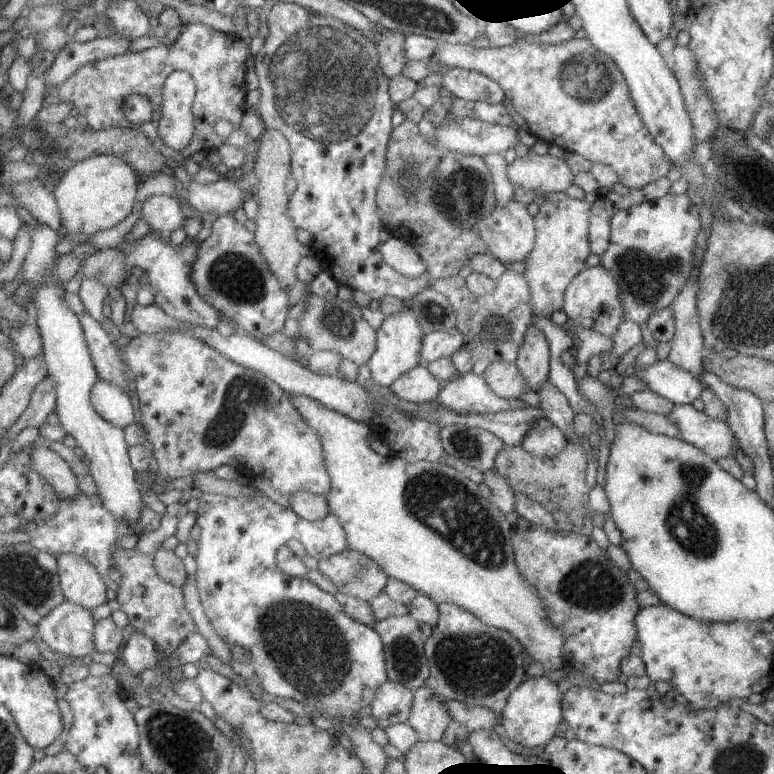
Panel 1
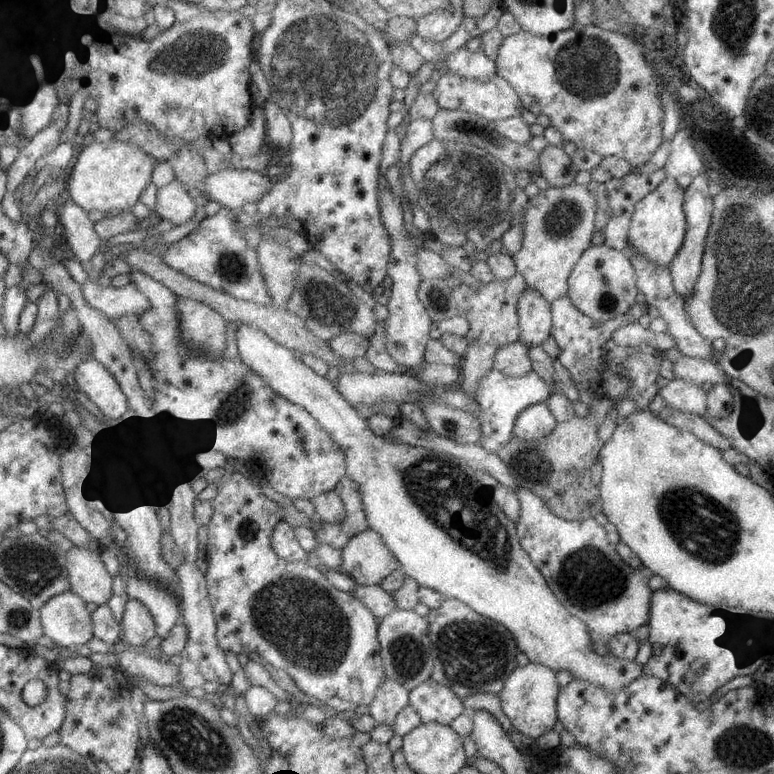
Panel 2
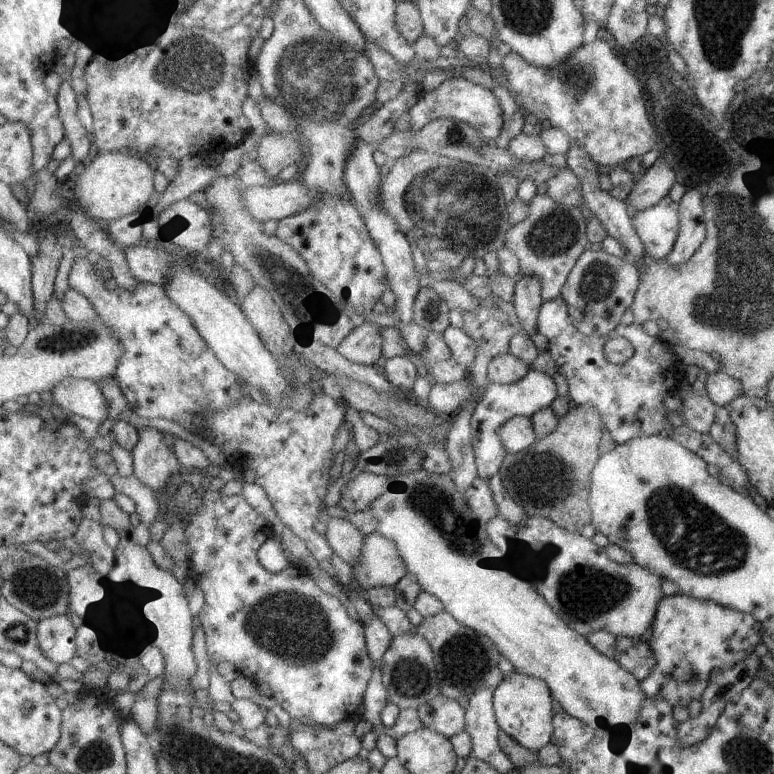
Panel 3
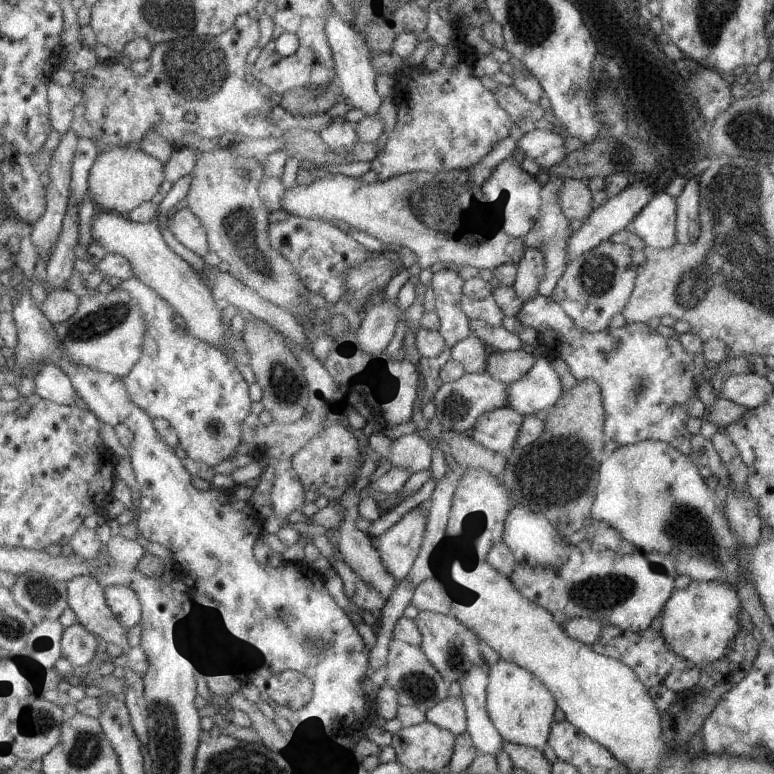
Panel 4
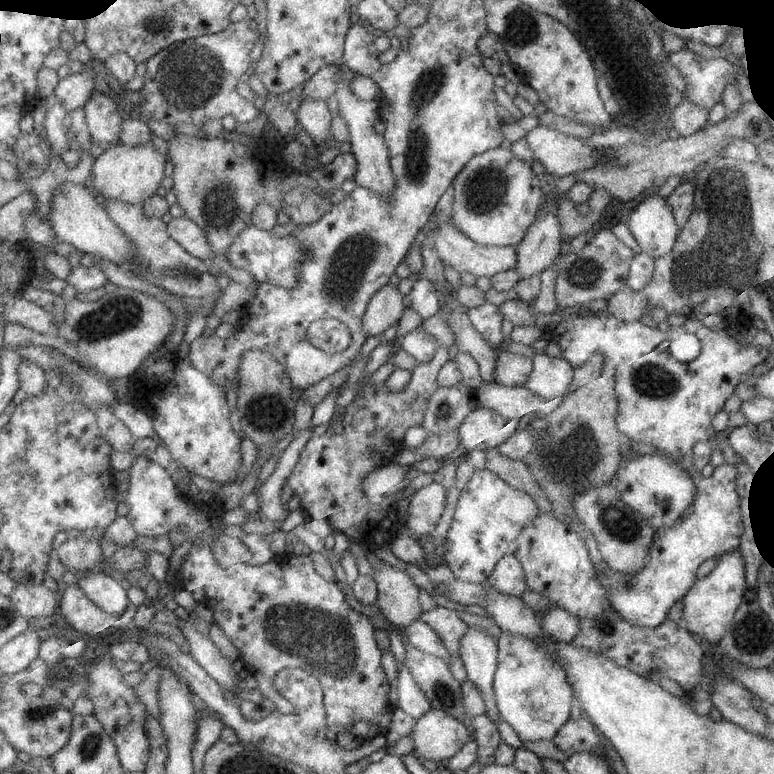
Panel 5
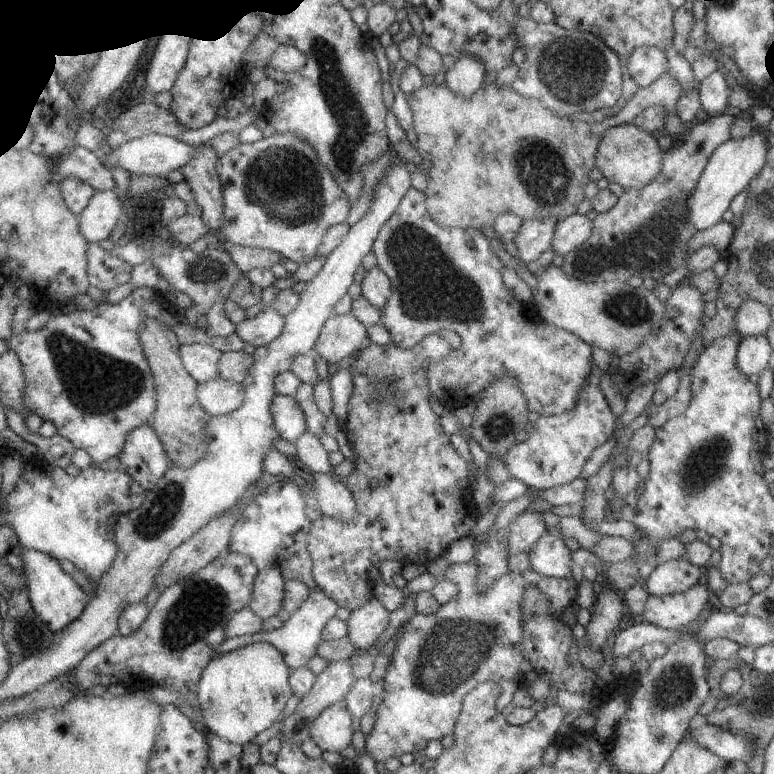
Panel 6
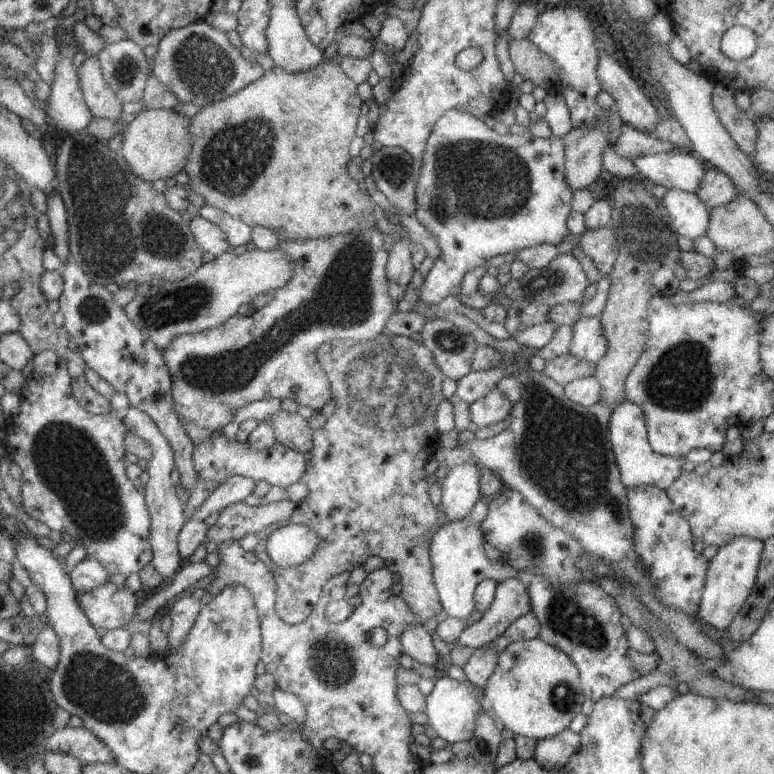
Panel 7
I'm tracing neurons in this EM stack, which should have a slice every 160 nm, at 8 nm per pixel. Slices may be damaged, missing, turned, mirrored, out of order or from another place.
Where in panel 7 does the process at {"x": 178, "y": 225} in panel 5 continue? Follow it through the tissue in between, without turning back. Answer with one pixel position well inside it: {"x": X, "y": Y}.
{"x": 212, "y": 238}

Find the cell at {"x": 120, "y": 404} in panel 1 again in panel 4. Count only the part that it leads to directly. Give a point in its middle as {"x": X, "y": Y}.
{"x": 52, "y": 384}

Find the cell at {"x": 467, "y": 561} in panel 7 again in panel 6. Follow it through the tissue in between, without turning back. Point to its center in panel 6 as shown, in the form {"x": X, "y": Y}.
{"x": 296, "y": 640}

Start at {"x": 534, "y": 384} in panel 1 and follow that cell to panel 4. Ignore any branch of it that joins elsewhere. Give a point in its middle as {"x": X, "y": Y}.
{"x": 530, "y": 270}

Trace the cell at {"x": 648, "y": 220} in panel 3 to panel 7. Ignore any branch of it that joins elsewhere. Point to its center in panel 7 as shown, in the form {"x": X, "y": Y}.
{"x": 689, "y": 216}

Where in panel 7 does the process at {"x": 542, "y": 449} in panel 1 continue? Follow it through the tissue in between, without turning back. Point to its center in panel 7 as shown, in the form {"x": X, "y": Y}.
{"x": 494, "y": 408}

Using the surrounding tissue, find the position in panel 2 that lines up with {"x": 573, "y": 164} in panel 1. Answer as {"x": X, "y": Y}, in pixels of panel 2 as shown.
{"x": 578, "y": 152}

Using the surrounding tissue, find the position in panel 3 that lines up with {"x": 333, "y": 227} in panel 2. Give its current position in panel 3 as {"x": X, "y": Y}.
{"x": 329, "y": 240}

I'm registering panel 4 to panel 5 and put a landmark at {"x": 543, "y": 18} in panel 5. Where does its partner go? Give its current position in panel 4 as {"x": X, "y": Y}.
{"x": 551, "y": 14}

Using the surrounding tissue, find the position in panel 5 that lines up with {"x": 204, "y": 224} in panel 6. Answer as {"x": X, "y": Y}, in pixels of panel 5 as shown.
{"x": 561, "y": 228}

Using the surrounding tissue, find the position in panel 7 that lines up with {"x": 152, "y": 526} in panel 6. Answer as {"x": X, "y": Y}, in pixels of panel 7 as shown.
{"x": 621, "y": 526}

